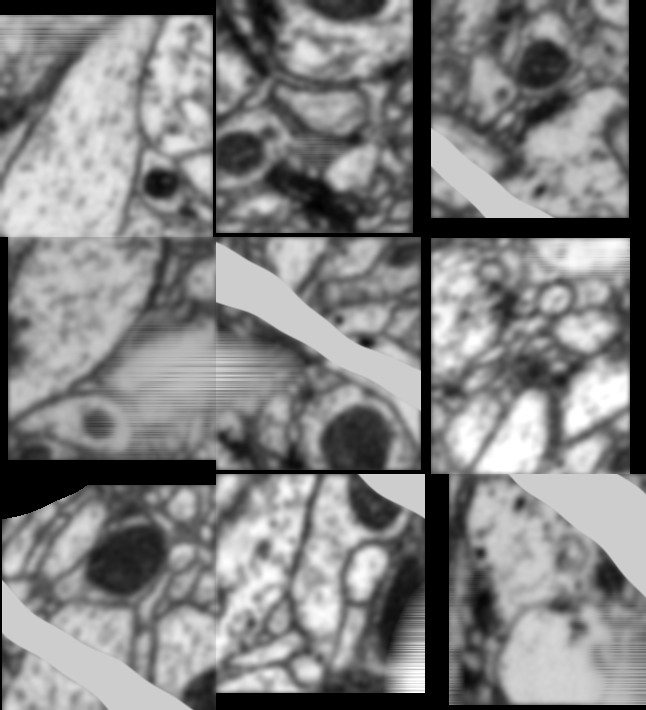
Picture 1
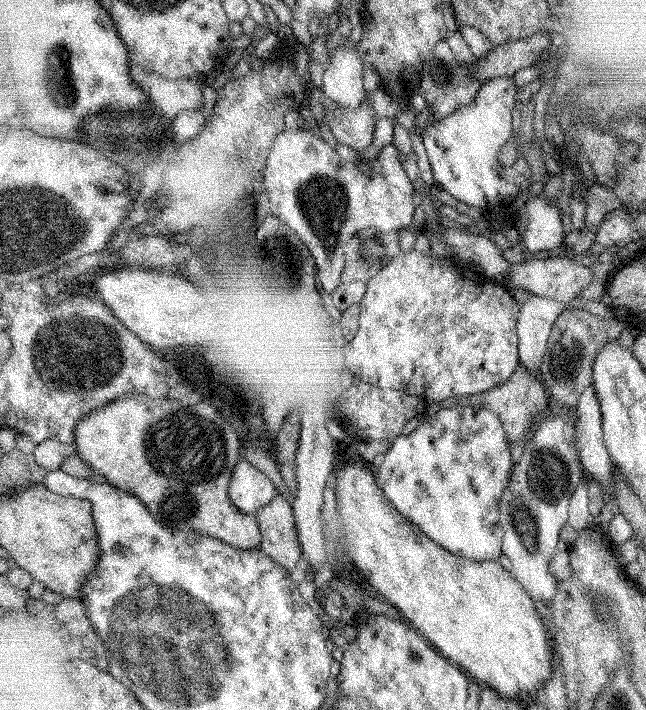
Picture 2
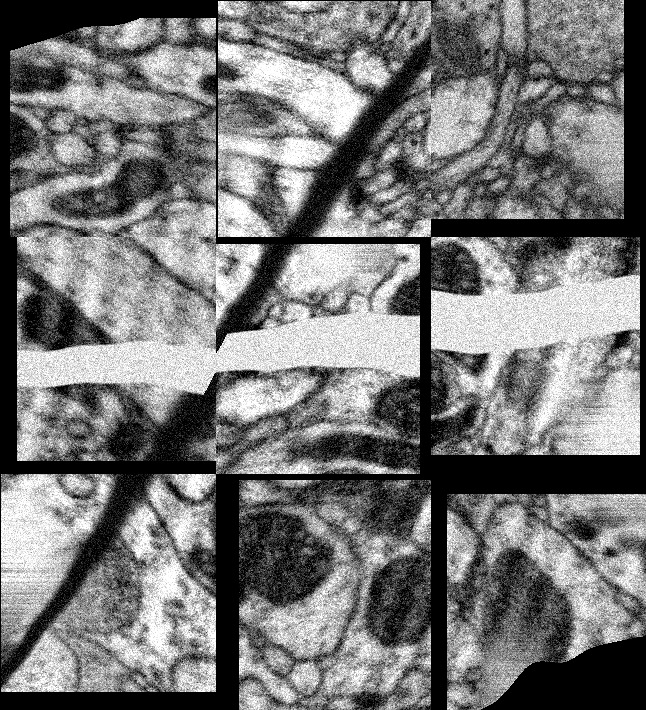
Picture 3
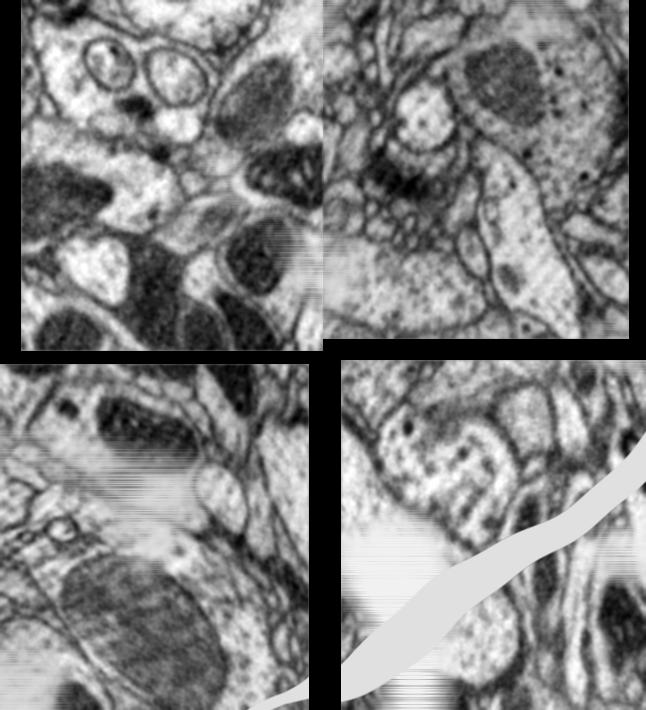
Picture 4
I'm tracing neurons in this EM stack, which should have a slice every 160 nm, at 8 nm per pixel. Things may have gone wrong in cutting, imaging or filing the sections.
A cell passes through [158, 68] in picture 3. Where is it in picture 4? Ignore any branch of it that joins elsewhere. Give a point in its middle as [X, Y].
[530, 275]

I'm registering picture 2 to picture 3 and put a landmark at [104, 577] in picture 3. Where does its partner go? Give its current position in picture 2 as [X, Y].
[151, 612]

